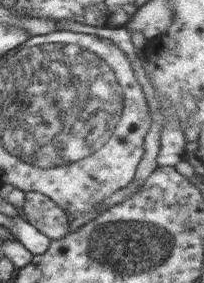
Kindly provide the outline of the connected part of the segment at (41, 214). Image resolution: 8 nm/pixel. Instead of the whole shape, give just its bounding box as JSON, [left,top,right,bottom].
[23,191,69,240]

